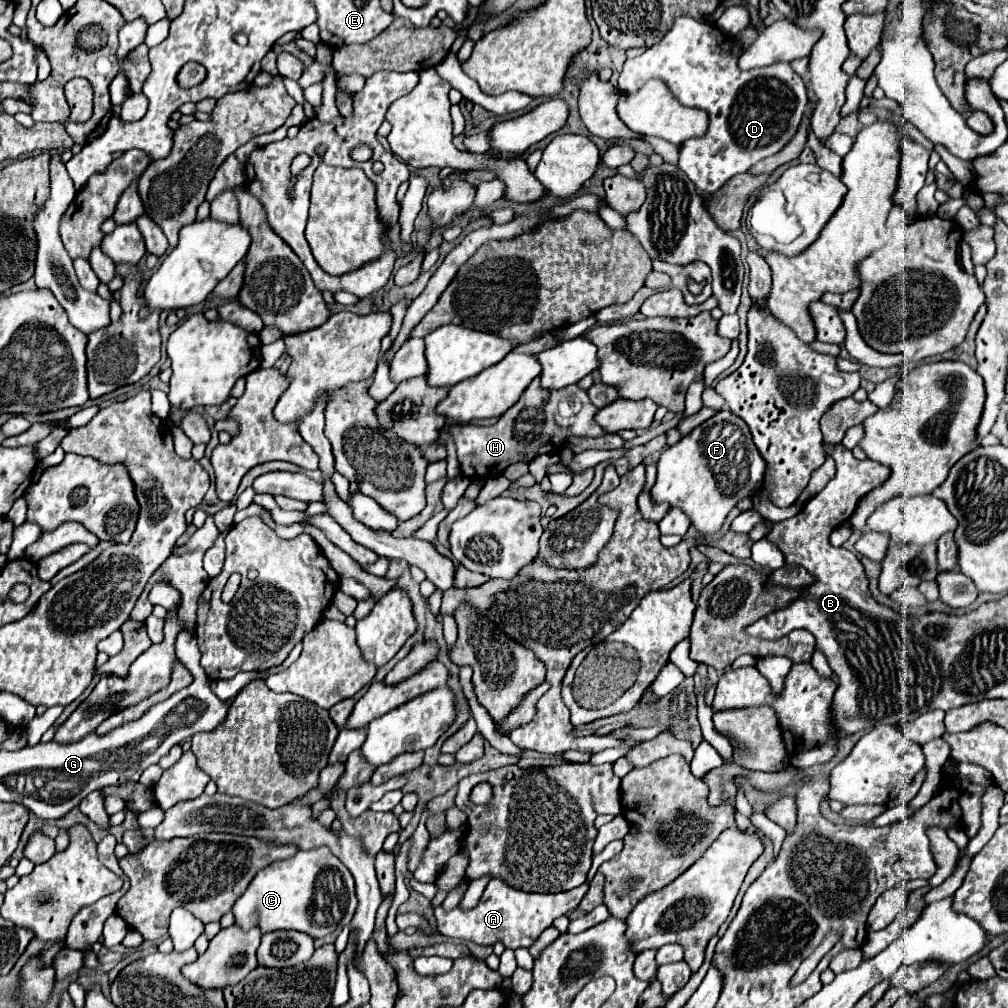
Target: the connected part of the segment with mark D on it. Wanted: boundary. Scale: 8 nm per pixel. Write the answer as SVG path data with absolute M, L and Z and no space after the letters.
M689 16L675 20L673 28L663 36L661 42L647 48L641 56L627 60L621 74L619 74L619 90L625 94L635 94L647 80L663 80L671 94L690 108L701 108L709 114L709 130L707 136L687 140L679 146L679 168L695 182L695 186L711 198L715 190L719 190L727 180L731 180L737 174L747 172L751 166L755 166L759 160L765 160L779 150L783 150L791 138L797 134L799 124L803 120L805 108L809 104L807 100L807 88L799 74L793 72L789 64L771 64L765 68L755 68L749 72L743 72L735 66L735 58L729 54L729 48L733 46L733 38L727 34L721 34L719 28L701 24Z

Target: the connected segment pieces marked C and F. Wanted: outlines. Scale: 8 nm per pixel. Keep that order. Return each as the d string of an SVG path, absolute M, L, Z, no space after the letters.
M313 848L299 850L293 858L263 868L233 904L233 914L235 924L245 932L257 926L263 934L275 930L299 930L311 938L323 938L347 926L355 908L355 884L347 866L343 866L329 848Z
M721 410L675 446L663 450L657 460L657 480L651 488L653 502L667 502L687 514L701 536L721 530L727 514L745 496L763 486L767 462L759 454L749 426L731 410Z

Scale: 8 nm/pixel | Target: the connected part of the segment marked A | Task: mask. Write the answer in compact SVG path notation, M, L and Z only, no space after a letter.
M495 878L495 880L489 880L481 902L473 910L463 912L461 908L455 908L451 912L443 912L443 908L437 906L435 918L437 918L439 932L455 940L471 940L477 944L495 944L497 940L501 940L505 948L511 948L511 950L521 946L529 948L533 940L547 926L553 924L555 918L575 910L587 890L589 890L589 882L583 882L575 890L567 890L559 894L529 894L529 892L513 890L507 884L503 884L499 878Z

